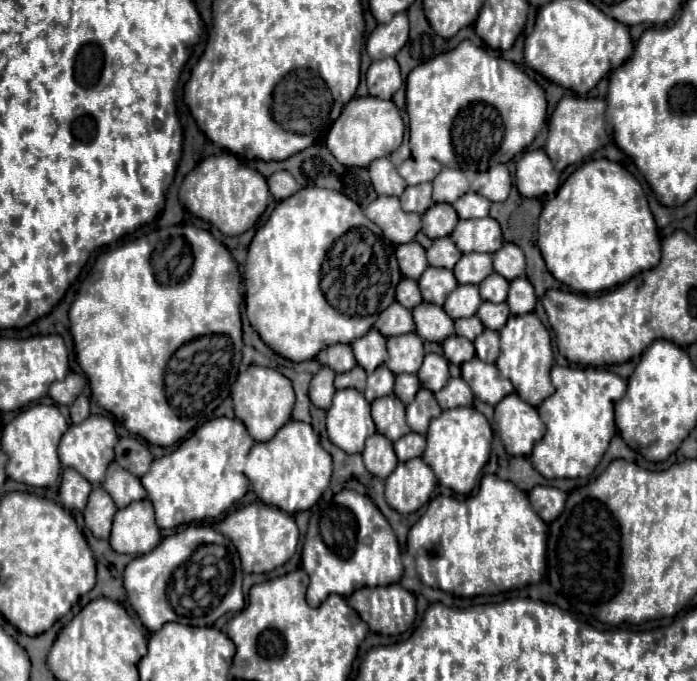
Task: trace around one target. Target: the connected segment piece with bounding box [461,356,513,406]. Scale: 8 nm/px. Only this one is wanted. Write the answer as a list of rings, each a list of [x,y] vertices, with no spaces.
[[[477,356],[461,364],[461,378],[469,384],[475,398],[495,406],[501,398],[513,392],[513,384],[501,376],[495,364],[485,364]]]

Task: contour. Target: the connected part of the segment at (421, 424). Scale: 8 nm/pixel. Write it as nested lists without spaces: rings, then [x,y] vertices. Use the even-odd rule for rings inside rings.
[[[421,388],[413,400],[413,404],[407,406],[407,424],[413,432],[425,434],[429,428],[429,420],[439,416],[441,408],[435,400],[435,394],[427,388]]]

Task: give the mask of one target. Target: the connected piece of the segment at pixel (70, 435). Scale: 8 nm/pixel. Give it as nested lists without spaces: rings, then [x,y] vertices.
[[[89,416],[87,420],[83,420],[81,424],[71,424],[69,430],[65,432],[65,436],[61,438],[59,444],[59,460],[63,466],[75,468],[77,472],[81,472],[81,476],[85,476],[93,486],[103,482],[107,464],[113,460],[113,448],[117,442],[117,432],[115,426],[111,422],[111,418],[107,416]]]

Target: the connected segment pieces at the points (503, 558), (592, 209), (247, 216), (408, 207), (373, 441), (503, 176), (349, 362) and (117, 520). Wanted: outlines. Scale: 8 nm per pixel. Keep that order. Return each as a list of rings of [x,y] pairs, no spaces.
[[[497,474],[483,476],[479,492],[465,498],[437,496],[429,502],[427,512],[409,530],[407,552],[419,562],[419,576],[425,584],[443,592],[471,598],[483,594],[499,594],[527,584],[537,584],[545,574],[547,524],[533,512],[527,494],[513,482],[501,480]]]
[[[607,158],[589,160],[579,166],[559,188],[555,198],[543,206],[537,226],[537,244],[547,270],[563,284],[577,292],[601,292],[623,284],[641,270],[655,268],[661,260],[661,240],[655,218],[637,178],[621,164]]]
[[[225,152],[205,158],[185,176],[179,188],[179,200],[197,218],[207,220],[227,236],[237,236],[249,230],[263,214],[269,202],[269,188],[265,176],[243,164],[235,154]]]
[[[417,184],[417,186],[407,186],[405,192],[401,194],[401,208],[405,212],[417,212],[423,214],[431,206],[431,184]]]
[[[379,432],[369,436],[369,440],[365,442],[365,450],[363,450],[363,462],[367,466],[367,470],[385,480],[385,476],[389,476],[389,472],[393,472],[393,468],[397,466],[397,456],[393,452],[393,444],[391,440],[387,440],[385,436],[381,436]]]
[[[505,164],[491,166],[471,182],[471,190],[485,196],[491,202],[503,202],[511,190],[511,174]]]
[[[333,344],[317,354],[317,360],[323,366],[329,366],[333,372],[349,372],[357,362],[349,344]]]
[[[145,498],[133,502],[113,518],[111,528],[111,548],[121,554],[147,554],[161,540],[159,526],[155,524],[153,504]]]

